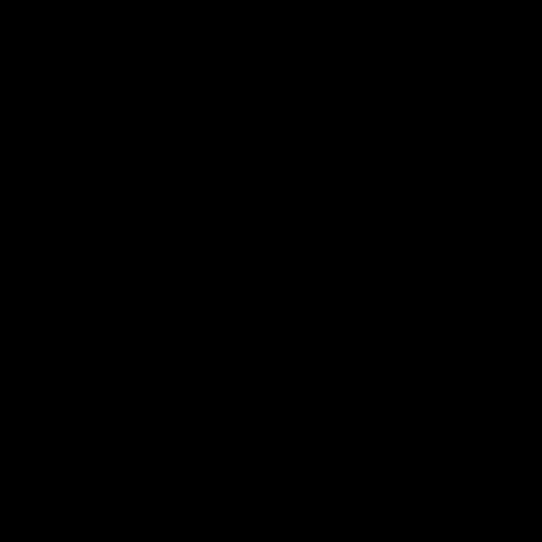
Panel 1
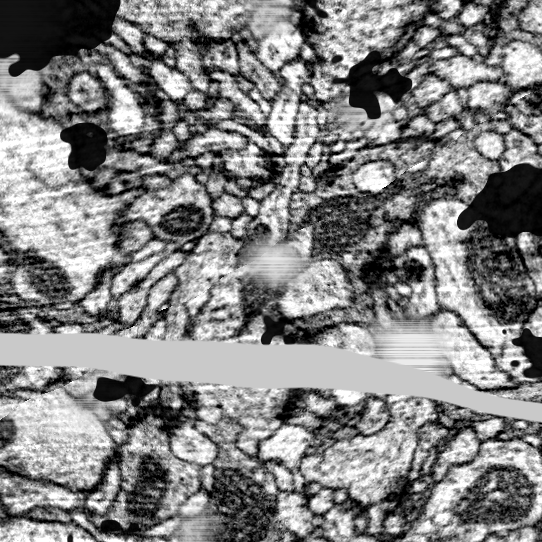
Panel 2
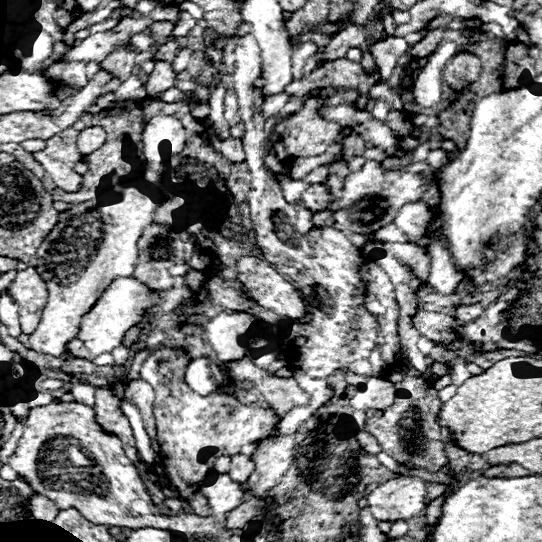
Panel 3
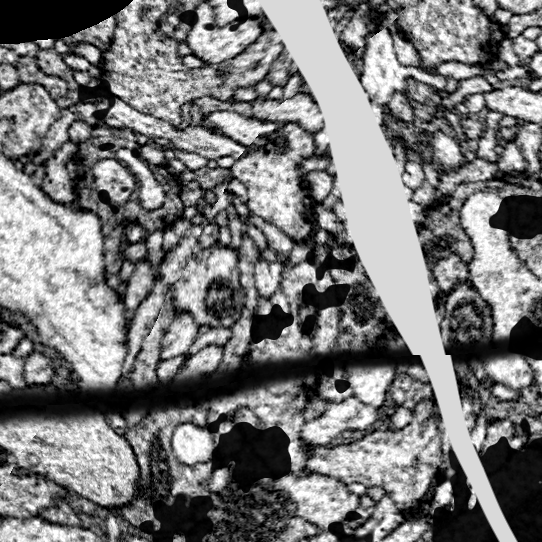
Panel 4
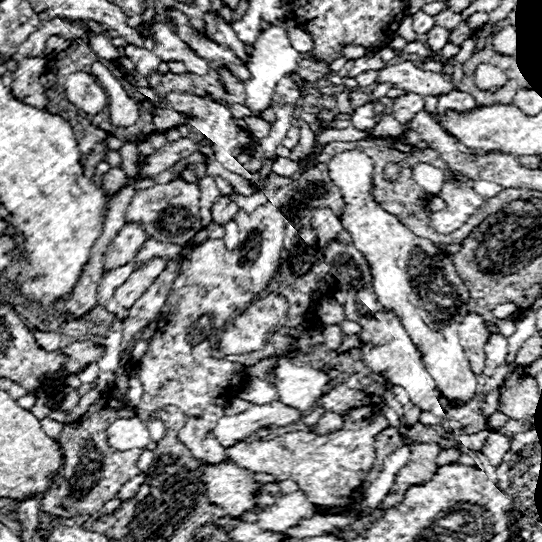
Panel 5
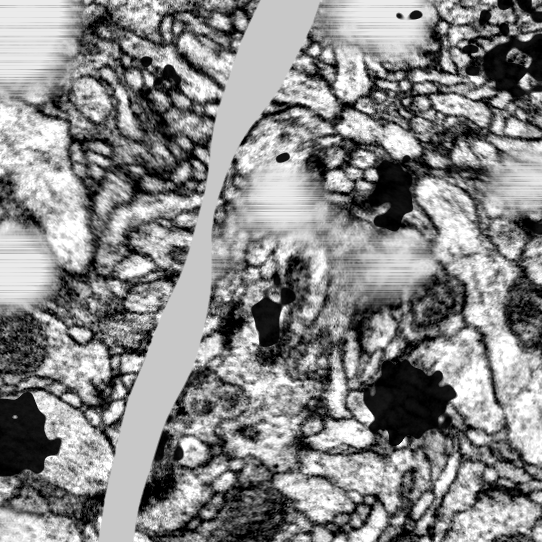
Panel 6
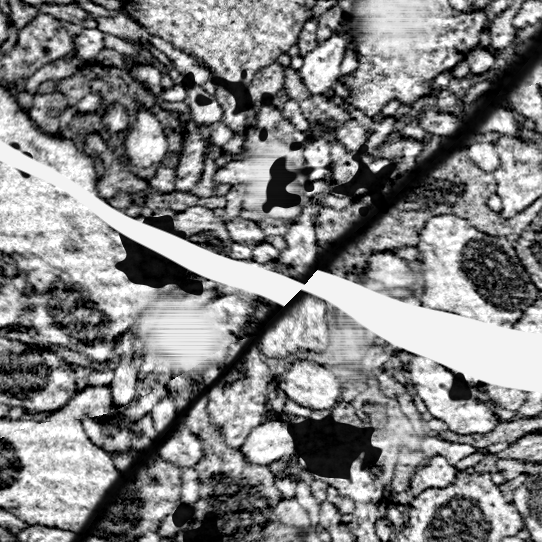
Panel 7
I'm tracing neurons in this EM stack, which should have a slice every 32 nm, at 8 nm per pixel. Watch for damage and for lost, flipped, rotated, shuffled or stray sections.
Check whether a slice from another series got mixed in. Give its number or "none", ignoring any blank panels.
none

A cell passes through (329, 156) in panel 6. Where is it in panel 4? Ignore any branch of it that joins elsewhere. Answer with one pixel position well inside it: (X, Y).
(322, 183)

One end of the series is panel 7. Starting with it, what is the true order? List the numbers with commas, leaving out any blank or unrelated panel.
7, 2, 3, 5, 4, 6

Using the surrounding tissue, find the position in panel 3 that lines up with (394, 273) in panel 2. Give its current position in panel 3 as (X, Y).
(181, 255)

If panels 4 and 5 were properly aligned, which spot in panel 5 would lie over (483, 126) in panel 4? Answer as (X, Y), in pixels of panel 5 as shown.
(366, 97)

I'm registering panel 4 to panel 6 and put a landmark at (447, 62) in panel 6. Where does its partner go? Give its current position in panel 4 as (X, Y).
(506, 54)

